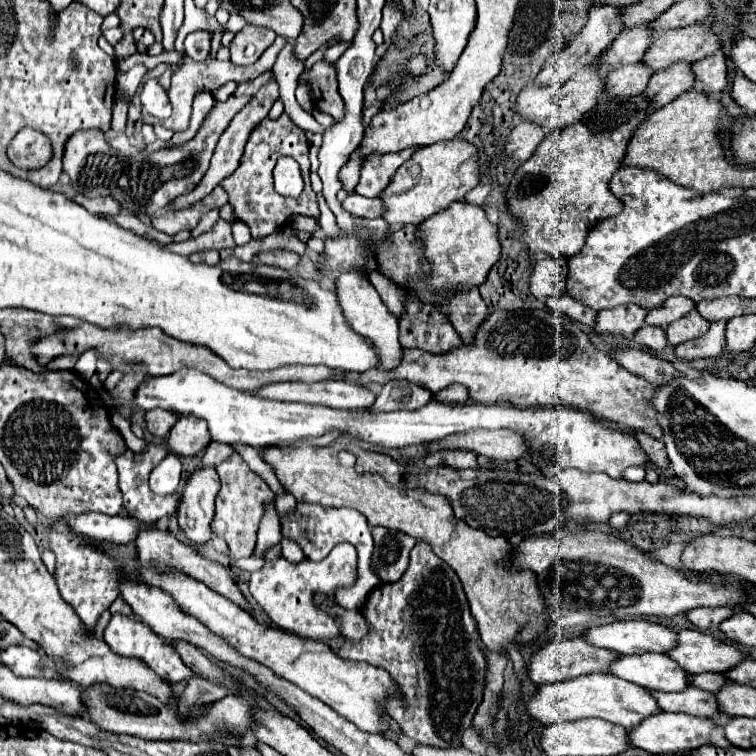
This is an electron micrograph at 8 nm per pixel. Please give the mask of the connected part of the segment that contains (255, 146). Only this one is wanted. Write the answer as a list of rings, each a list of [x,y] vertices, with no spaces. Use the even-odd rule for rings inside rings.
[[[282,113],[280,119],[274,119],[274,121],[270,117],[266,117],[266,119],[262,119],[260,125],[256,125],[252,129],[238,169],[228,179],[224,179],[220,185],[228,191],[230,205],[234,207],[236,219],[250,225],[254,239],[270,235],[272,231],[276,231],[276,225],[286,223],[292,215],[318,217],[318,213],[320,213],[318,211],[318,197],[310,187],[308,151],[310,151],[310,143],[306,139],[304,131],[296,123],[292,123],[292,119],[286,113]],[[282,155],[290,155],[292,159],[296,159],[300,163],[300,171],[302,171],[306,187],[298,199],[280,197],[272,187],[272,169],[274,169],[278,157],[282,157]]]

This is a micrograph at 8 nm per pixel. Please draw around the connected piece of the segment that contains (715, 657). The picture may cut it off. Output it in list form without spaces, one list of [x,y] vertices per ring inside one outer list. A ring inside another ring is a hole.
[[[692,629],[678,631],[678,647],[668,655],[692,675],[706,671],[724,673],[746,659],[746,653],[740,651],[740,645],[720,641],[708,633]]]

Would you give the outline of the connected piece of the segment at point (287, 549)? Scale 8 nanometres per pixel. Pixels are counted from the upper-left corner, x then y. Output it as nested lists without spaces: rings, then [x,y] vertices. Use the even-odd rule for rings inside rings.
[[[288,537],[282,539],[282,555],[290,561],[302,561],[304,559],[302,547],[294,539],[288,539]]]

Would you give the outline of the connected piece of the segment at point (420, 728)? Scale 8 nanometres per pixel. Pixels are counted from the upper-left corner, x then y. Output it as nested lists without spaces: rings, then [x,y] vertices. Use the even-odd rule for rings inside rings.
[[[416,541],[410,553],[410,565],[402,579],[374,589],[362,607],[362,615],[370,625],[368,637],[364,637],[364,641],[348,641],[350,647],[344,645],[338,655],[382,667],[396,679],[406,701],[390,701],[388,713],[394,721],[398,721],[404,735],[414,739],[418,745],[438,749],[460,747],[462,733],[470,727],[472,715],[482,701],[486,661],[476,641],[476,621],[470,615],[468,601],[456,573],[432,551],[426,541],[420,541],[420,545]]]

